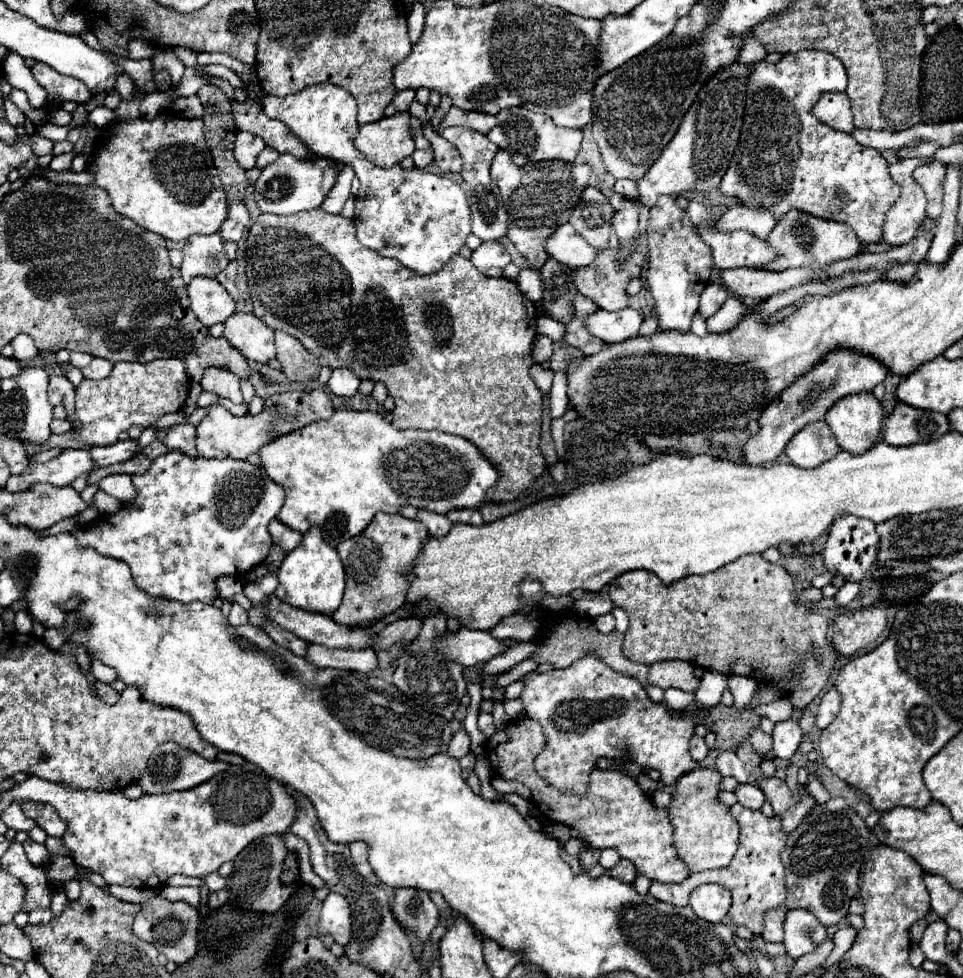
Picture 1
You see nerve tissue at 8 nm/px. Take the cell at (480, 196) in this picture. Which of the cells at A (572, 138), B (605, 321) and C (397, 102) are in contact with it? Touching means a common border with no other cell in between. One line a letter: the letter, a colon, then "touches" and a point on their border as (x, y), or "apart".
A: touches (492, 142)
B: apart
C: apart

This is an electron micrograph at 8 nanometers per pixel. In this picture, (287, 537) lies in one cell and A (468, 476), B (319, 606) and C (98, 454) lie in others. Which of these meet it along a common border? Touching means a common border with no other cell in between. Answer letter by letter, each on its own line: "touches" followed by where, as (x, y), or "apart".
A: touches (288, 526)
B: touches (296, 545)
C: apart

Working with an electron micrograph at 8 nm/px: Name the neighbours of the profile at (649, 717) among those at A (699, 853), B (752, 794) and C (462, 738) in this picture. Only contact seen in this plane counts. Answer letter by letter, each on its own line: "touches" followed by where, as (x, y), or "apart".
A: touches (683, 774)
B: apart
C: apart

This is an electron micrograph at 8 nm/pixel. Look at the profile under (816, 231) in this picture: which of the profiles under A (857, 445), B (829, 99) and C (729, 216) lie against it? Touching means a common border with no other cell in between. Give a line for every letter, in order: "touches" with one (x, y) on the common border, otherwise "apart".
A: apart
B: apart
C: touches (772, 229)

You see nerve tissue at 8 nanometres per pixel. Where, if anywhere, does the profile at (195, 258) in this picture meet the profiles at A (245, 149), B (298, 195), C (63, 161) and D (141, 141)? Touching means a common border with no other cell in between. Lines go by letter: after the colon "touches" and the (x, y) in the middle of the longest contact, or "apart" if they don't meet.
A: apart
B: apart
C: apart
D: touches (202, 234)

